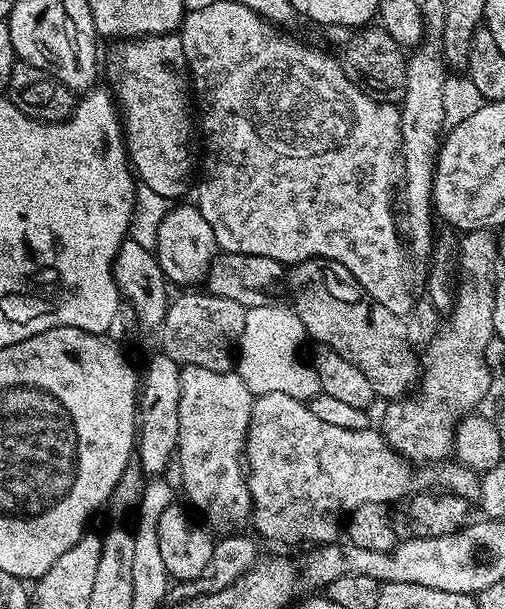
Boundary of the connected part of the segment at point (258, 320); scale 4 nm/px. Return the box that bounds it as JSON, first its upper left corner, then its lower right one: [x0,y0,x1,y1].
[235,303,322,401]

